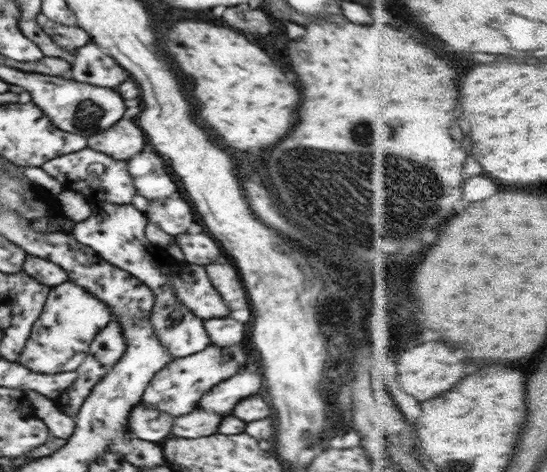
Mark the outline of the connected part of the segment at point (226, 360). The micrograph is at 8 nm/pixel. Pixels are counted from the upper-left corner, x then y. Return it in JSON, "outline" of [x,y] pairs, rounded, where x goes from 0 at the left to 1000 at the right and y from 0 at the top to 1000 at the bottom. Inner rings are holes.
{"outline":[[[386,729],[386,735],[378,735],[364,748],[320,758],[294,786],[289,786],[263,824],[258,854],[272,858],[272,862],[280,862],[287,871],[302,871],[302,875],[309,875],[316,883],[342,879],[342,875],[349,875],[356,867],[360,850],[373,841],[382,824],[393,820],[404,807],[433,794],[433,790],[444,786],[448,773],[452,773],[452,748],[444,744],[441,731],[389,735],[389,729]]]}

